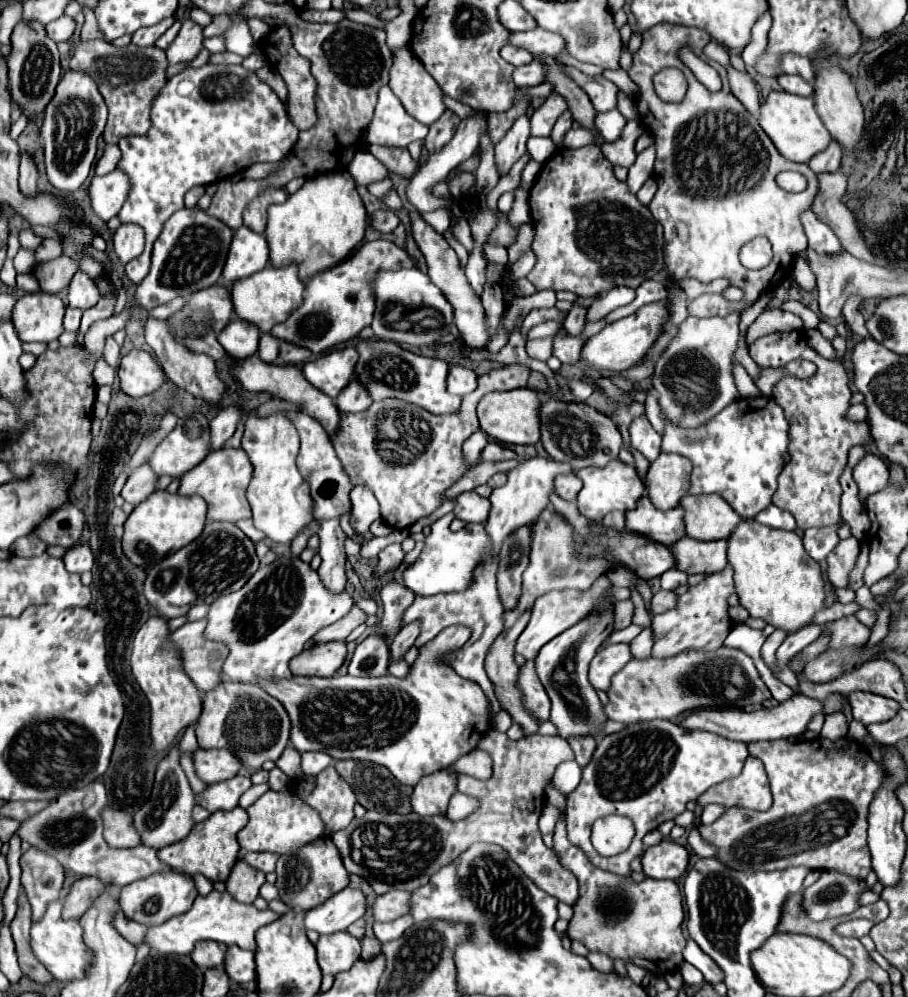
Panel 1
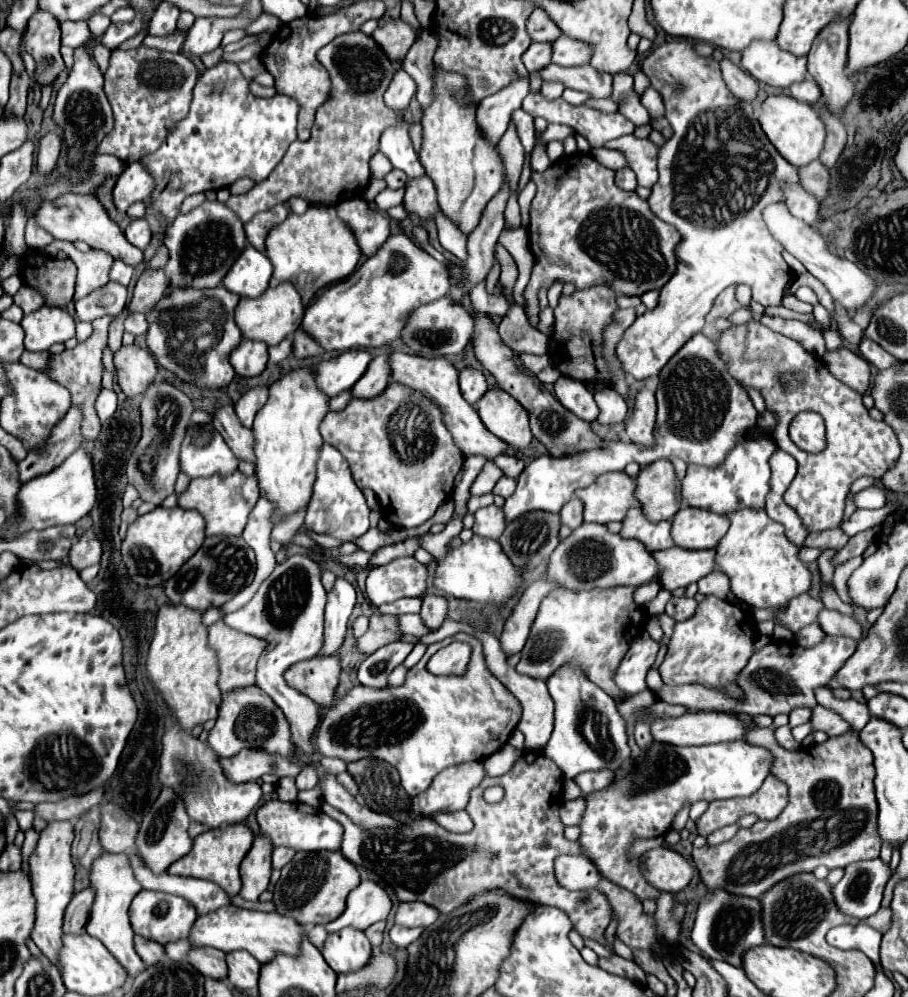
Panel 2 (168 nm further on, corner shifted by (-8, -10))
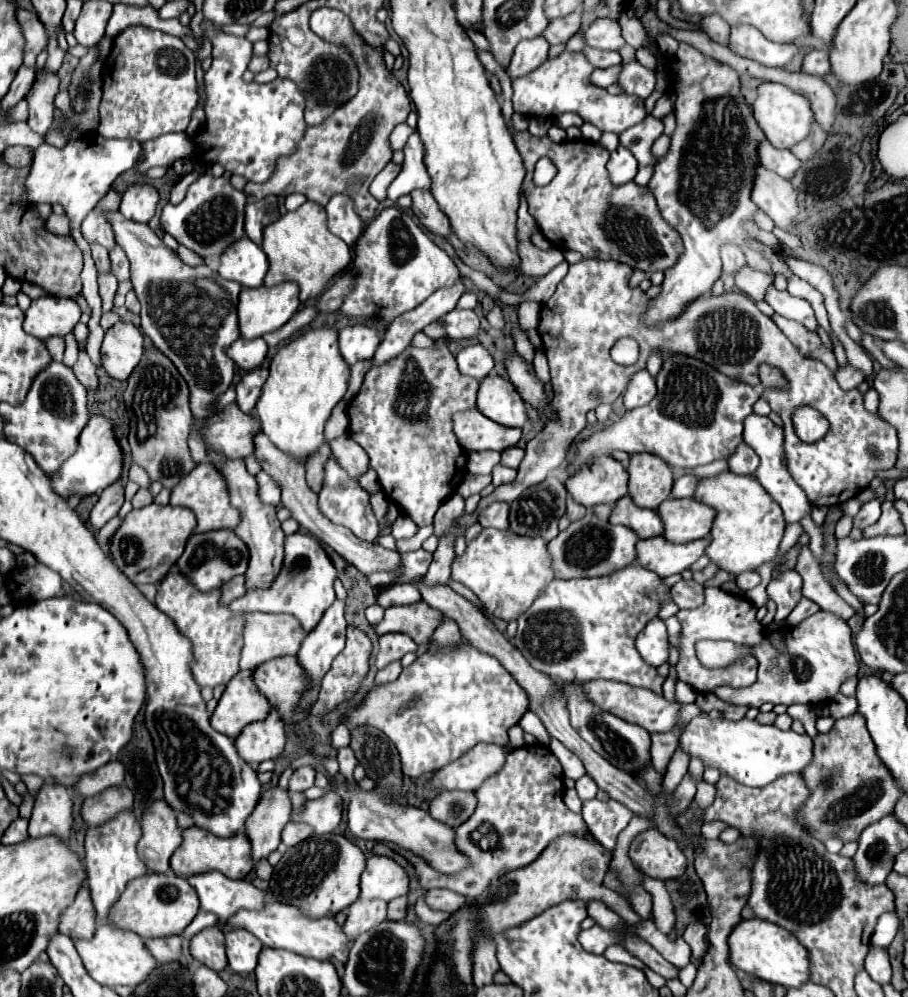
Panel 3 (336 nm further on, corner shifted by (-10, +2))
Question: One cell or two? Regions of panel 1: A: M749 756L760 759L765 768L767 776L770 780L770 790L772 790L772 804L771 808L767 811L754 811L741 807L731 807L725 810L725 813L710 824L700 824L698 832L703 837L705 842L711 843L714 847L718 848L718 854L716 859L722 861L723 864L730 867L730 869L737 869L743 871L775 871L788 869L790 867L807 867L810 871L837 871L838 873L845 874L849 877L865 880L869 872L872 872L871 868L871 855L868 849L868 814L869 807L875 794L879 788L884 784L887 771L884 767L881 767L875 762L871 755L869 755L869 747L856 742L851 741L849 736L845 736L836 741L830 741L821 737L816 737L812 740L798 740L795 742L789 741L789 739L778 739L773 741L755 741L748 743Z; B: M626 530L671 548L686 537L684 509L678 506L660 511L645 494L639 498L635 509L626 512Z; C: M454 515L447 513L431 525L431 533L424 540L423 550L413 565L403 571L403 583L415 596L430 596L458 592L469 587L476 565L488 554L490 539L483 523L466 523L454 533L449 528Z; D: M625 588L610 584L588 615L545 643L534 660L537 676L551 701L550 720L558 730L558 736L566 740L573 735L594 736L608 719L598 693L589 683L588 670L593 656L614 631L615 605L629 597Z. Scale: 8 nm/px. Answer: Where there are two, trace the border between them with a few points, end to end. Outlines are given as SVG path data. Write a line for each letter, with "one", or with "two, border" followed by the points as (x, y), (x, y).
A: one
B: one
C: one
D: one

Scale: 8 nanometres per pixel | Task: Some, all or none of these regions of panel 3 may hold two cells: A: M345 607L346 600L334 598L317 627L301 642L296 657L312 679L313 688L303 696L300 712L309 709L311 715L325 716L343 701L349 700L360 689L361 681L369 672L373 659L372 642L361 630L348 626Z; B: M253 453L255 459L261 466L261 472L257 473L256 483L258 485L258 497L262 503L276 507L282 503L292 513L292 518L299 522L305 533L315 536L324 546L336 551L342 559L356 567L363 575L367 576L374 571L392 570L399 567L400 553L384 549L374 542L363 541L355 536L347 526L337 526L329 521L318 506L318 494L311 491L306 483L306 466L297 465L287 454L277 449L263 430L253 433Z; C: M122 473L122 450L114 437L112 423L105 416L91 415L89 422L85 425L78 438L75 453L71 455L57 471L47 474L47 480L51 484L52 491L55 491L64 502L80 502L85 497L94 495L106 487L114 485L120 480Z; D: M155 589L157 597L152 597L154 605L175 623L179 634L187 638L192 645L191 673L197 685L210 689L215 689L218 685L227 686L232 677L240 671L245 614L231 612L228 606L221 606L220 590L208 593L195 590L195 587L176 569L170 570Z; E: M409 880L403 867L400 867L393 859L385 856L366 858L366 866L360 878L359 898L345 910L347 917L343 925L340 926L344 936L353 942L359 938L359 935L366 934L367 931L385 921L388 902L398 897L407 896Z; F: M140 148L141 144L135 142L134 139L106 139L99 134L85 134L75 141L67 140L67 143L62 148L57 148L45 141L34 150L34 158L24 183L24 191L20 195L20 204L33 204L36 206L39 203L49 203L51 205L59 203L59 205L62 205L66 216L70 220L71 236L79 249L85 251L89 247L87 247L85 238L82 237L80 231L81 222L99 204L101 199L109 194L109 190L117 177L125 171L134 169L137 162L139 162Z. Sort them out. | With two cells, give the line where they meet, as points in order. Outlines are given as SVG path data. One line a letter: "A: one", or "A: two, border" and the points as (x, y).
A: two, border (348, 626), (346, 628), (344, 646), (334, 657), (321, 678), (316, 698), (309, 708)
B: two, border (261, 470), (269, 476), (279, 489), (279, 499), (282, 502)
C: one
D: one
E: two, border (359, 898), (364, 900), (380, 898), (387, 902)
F: one

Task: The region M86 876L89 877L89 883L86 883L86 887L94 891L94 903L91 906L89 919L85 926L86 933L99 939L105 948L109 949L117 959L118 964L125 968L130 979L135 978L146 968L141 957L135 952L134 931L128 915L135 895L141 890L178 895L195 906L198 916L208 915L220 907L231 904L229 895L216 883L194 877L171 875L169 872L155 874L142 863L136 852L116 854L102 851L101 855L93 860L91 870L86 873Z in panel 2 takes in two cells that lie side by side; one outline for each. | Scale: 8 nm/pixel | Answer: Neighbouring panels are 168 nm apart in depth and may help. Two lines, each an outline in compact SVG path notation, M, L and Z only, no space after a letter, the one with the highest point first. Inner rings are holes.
M102 851L101 855L93 860L91 870L86 873L86 876L89 877L86 887L94 891L94 903L85 926L86 933L99 939L115 956L118 964L125 968L130 979L135 978L144 971L146 965L135 952L134 931L130 925L128 911L135 895L140 893L143 887L135 878L129 856L127 853L116 854Z
M136 852L128 854L133 872L143 890L178 895L195 906L198 916L208 915L218 908L231 904L229 895L212 881L171 875L169 872L155 874L142 863Z

